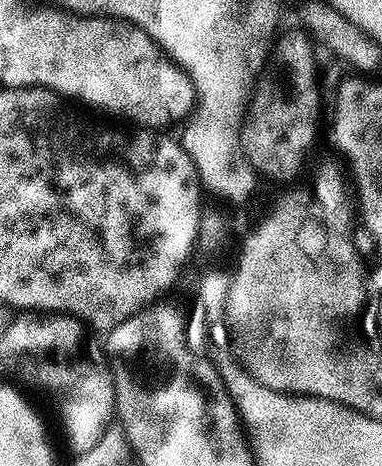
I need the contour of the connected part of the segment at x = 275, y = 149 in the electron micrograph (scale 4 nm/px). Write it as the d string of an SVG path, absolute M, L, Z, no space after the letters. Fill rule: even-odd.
M305 32L284 34L276 39L275 49L271 54L271 66L274 66L274 70L266 69L258 78L253 87L253 96L249 99L245 124L241 127L241 147L247 160L262 179L270 178L273 182L289 182L300 176L301 169L317 142L317 125L321 122L321 96L317 92L315 76L317 62L313 59L314 43Z

